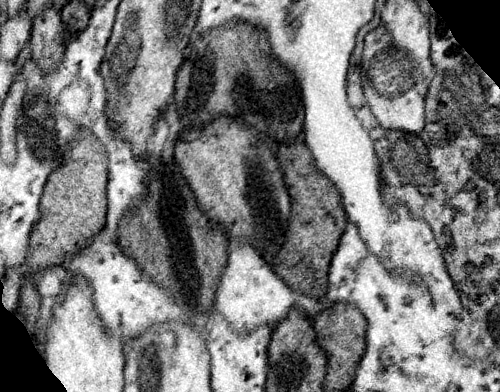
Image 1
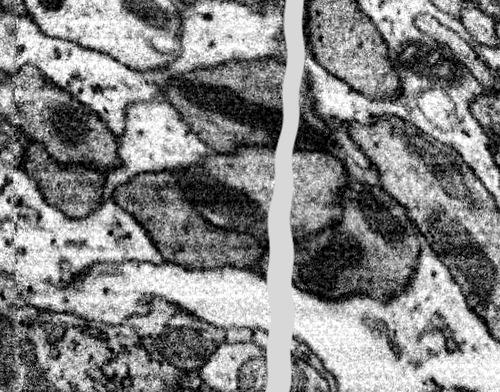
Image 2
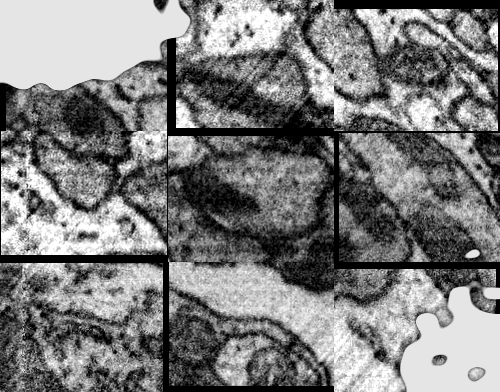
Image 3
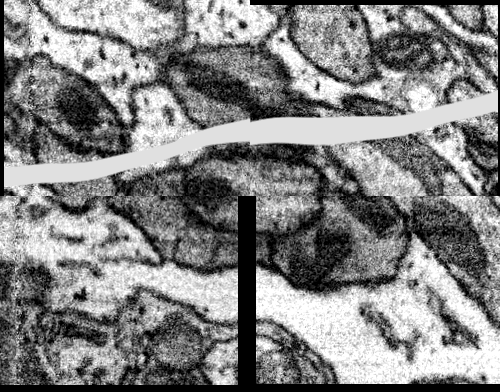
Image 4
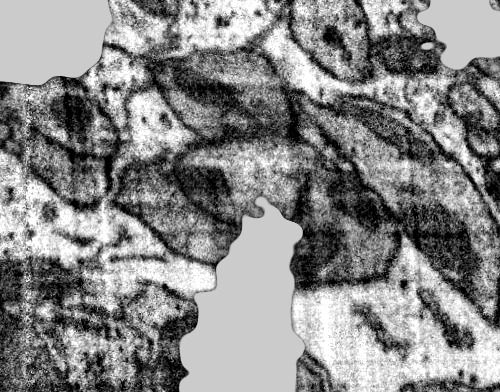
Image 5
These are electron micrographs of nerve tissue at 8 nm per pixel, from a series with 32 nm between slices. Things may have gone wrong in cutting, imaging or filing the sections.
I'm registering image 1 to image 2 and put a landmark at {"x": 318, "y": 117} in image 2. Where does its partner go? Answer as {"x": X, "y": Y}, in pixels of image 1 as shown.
{"x": 150, "y": 192}

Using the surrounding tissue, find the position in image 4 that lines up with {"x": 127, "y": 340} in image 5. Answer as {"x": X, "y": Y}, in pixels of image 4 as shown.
{"x": 117, "y": 343}

